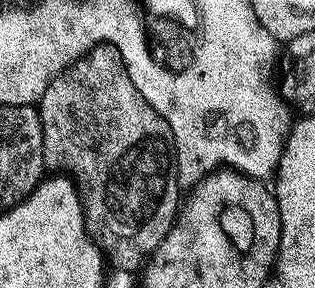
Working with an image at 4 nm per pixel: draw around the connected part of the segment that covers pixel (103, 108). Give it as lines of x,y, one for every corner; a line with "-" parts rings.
100,45
95,49
88,51
84,58
79,58
74,65
70,66
64,74
58,74
45,88
45,92
37,103
39,119
41,120
41,132
43,133
43,165
48,171
62,172
70,176
83,200
83,216
87,220
87,233
92,238
110,247
111,252
115,254
115,259
122,264
129,272
135,272
135,269
142,267
155,253
156,248
165,240
165,236
174,226
176,217
181,209
181,187
178,178
175,177
175,164
173,161
173,146
169,141
168,127
158,113
144,101
142,94
129,76
127,70
123,67
123,62
119,58
119,51
113,45

